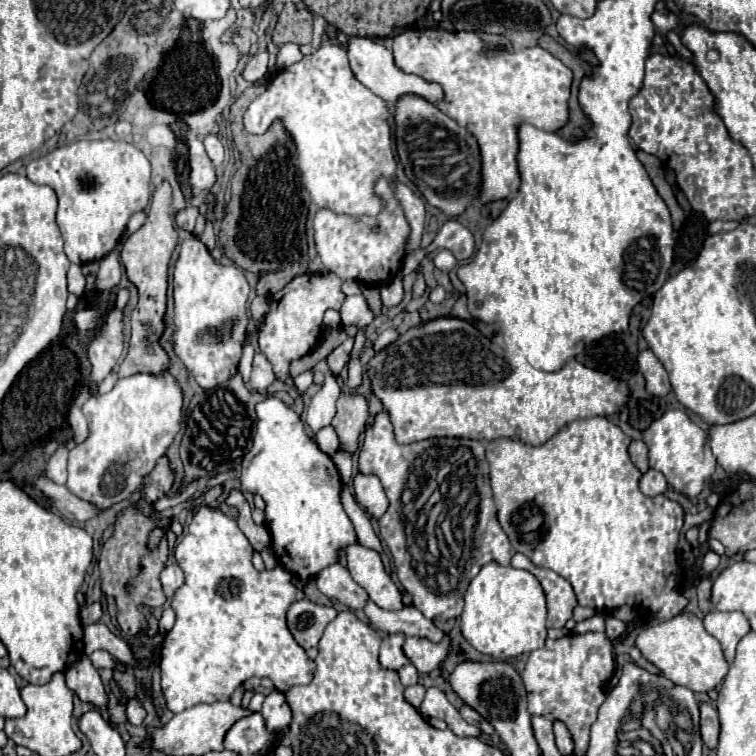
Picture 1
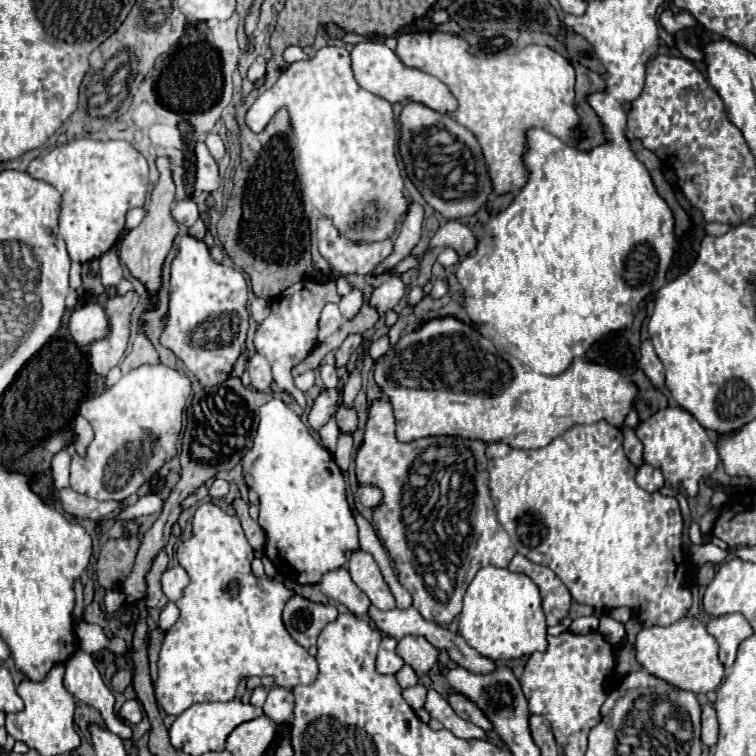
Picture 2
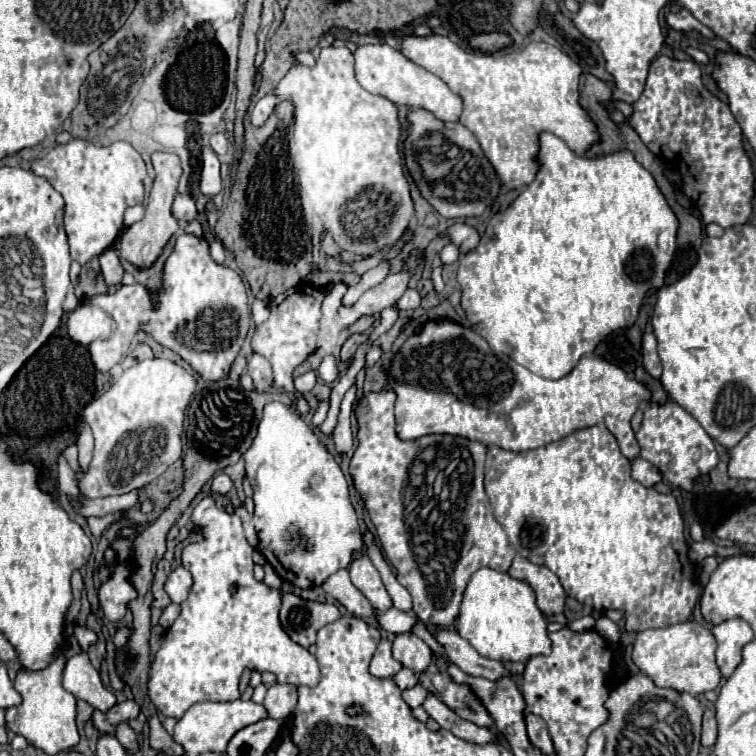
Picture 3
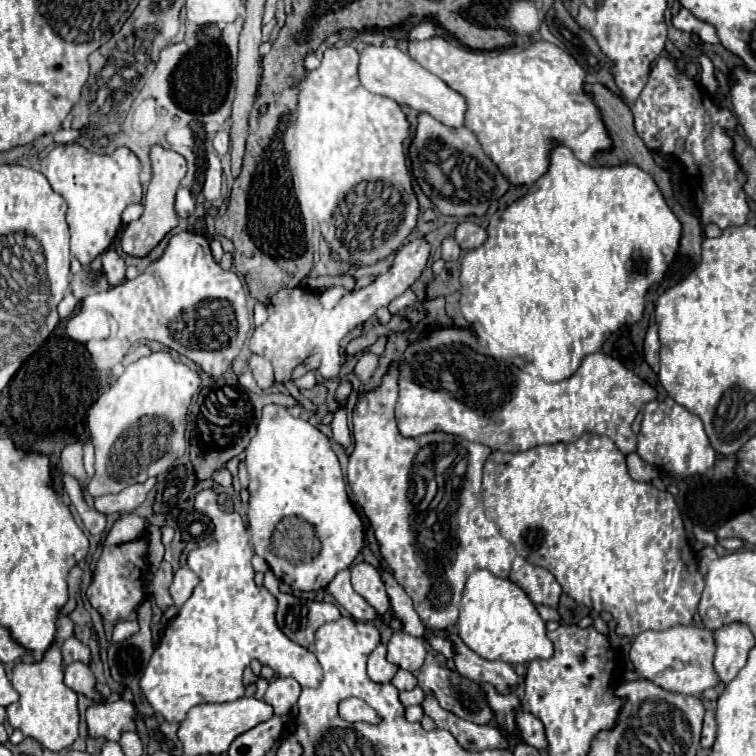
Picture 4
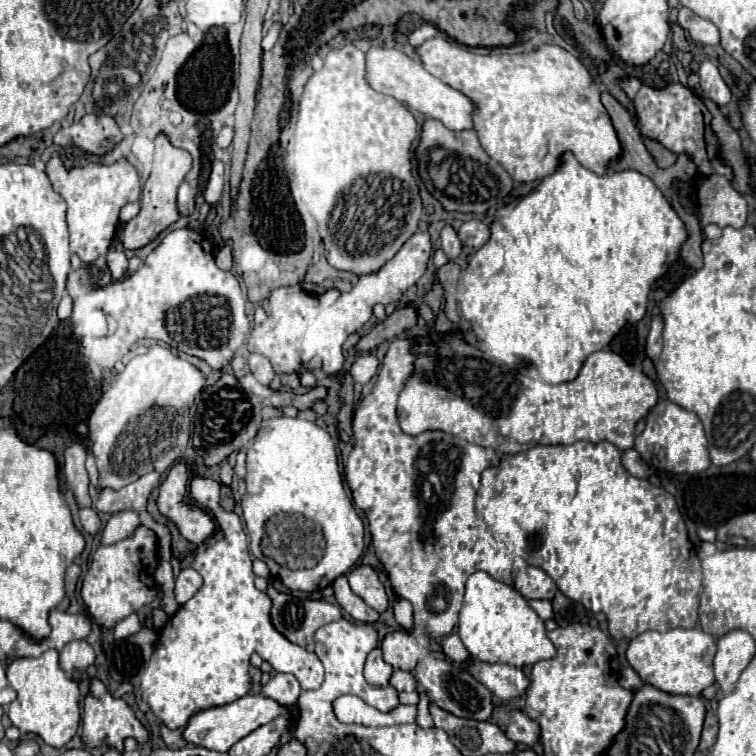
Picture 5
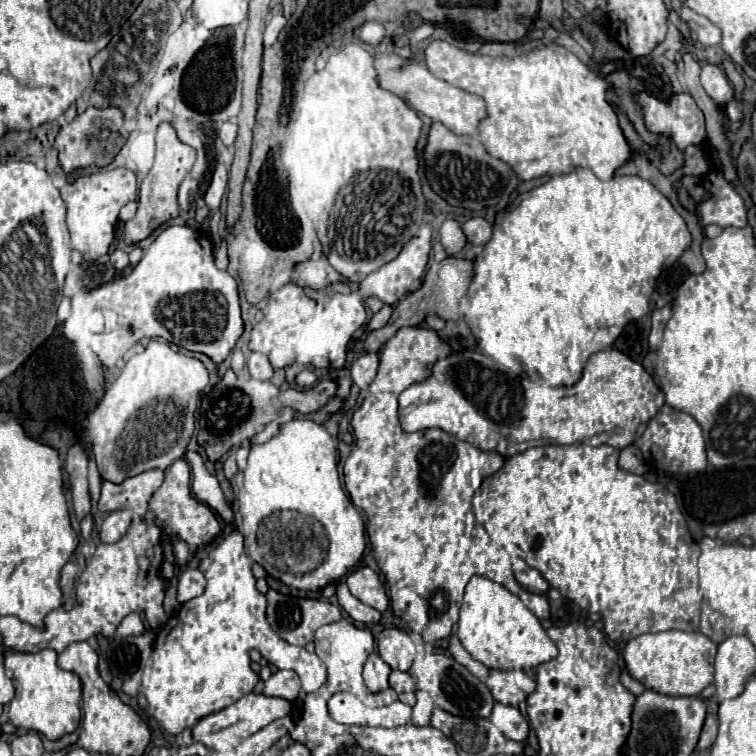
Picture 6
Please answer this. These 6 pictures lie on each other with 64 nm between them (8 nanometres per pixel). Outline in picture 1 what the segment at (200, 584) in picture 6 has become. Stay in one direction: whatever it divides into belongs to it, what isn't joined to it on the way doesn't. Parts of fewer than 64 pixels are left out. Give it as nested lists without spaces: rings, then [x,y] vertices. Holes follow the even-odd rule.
[[[170,564],[162,570],[160,574],[160,582],[162,582],[162,588],[164,588],[164,594],[166,598],[170,600],[176,592],[176,588],[180,588],[184,584],[184,572],[178,564]]]

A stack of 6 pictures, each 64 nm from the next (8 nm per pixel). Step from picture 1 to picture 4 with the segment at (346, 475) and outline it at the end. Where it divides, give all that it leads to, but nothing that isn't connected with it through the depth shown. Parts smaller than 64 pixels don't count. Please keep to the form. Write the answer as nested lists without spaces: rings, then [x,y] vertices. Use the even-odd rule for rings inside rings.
[[[340,410],[334,414],[334,420],[332,420],[332,432],[334,432],[334,440],[342,446],[342,448],[348,448],[350,446],[350,430],[348,430],[348,424],[346,424],[346,412]]]

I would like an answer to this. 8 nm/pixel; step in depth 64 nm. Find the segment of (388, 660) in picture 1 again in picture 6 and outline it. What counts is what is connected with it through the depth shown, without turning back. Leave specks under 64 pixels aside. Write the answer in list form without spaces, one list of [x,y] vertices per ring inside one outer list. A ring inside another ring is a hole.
[[[370,654],[370,658],[364,664],[364,682],[370,692],[382,692],[388,688],[388,676],[390,676],[390,666],[378,656]]]

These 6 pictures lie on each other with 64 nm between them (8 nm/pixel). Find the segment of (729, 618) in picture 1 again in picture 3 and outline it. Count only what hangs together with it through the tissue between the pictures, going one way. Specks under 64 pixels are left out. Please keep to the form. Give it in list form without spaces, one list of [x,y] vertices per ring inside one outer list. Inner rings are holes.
[[[742,618],[726,620],[712,628],[712,634],[718,642],[716,650],[716,664],[724,678],[732,676],[732,672],[740,666],[740,656],[744,644],[750,644],[754,640],[754,632]]]

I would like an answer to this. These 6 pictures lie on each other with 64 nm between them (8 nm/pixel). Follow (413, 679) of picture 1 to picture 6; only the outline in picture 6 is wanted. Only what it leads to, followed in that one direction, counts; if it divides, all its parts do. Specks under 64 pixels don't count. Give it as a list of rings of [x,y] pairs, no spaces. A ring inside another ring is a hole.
[[[394,670],[394,672],[390,674],[390,686],[392,686],[398,694],[402,694],[402,692],[412,692],[412,690],[414,690],[414,680],[412,680],[412,676],[410,676],[408,672]]]

